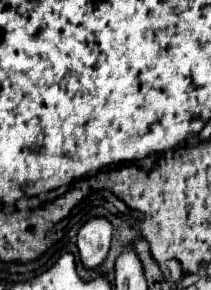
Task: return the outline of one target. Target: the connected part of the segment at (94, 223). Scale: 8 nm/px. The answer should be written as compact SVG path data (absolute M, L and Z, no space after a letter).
M95 217L83 223L83 227L77 233L77 247L85 267L93 269L103 263L111 245L111 233L113 227L105 217Z

